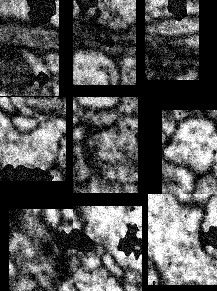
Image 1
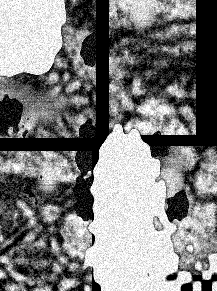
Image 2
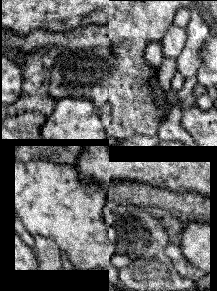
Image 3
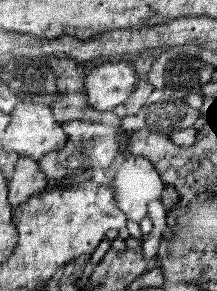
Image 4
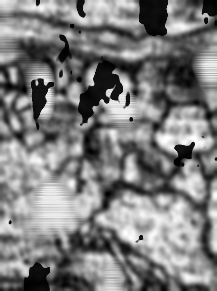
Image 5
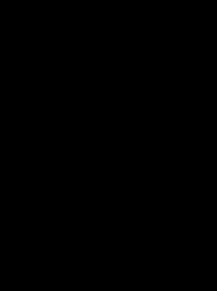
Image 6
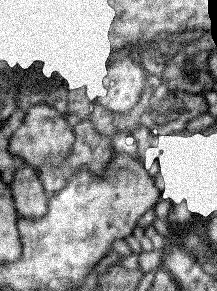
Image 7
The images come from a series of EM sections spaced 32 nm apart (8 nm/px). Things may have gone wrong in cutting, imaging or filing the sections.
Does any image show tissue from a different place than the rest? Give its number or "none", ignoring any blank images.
none

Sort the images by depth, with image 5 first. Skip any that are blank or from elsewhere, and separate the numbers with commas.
5, 4, 3, 1, 2, 7

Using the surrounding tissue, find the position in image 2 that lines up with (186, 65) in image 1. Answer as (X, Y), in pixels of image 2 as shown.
(183, 71)

